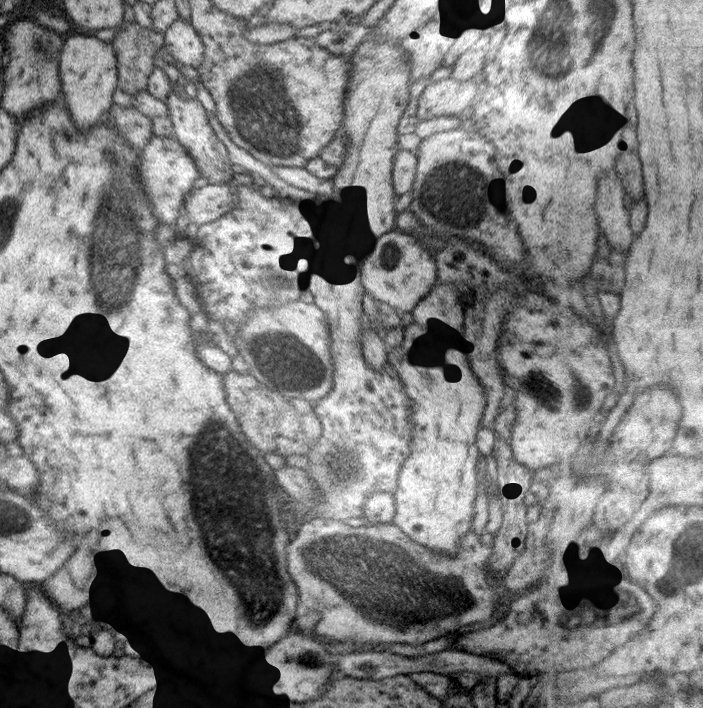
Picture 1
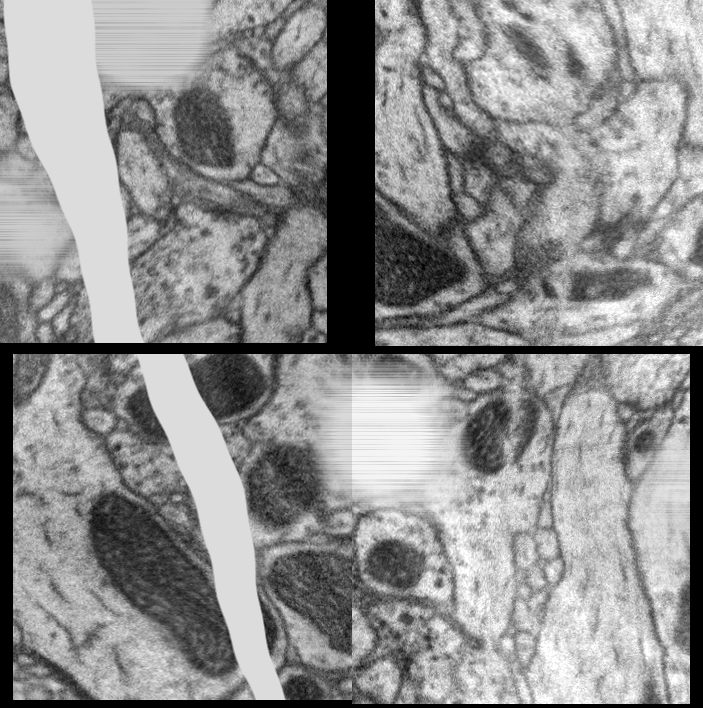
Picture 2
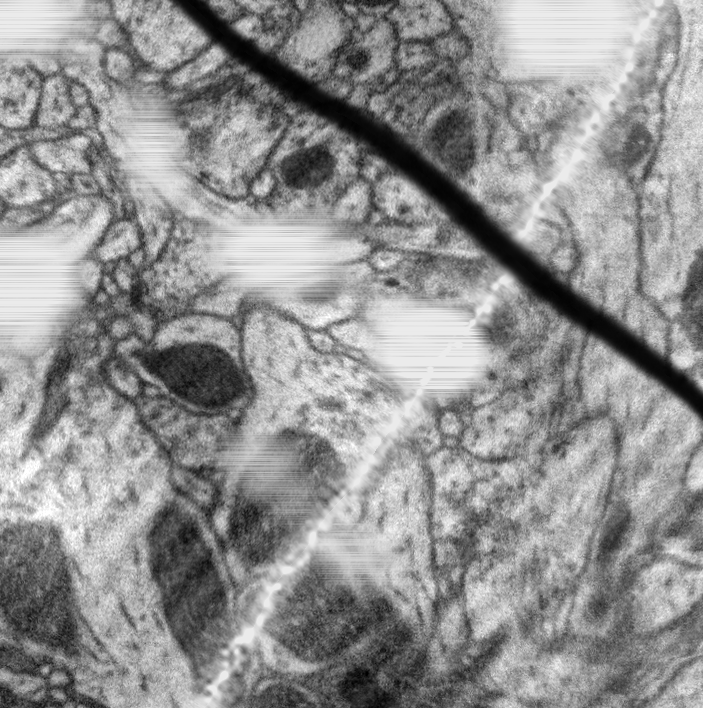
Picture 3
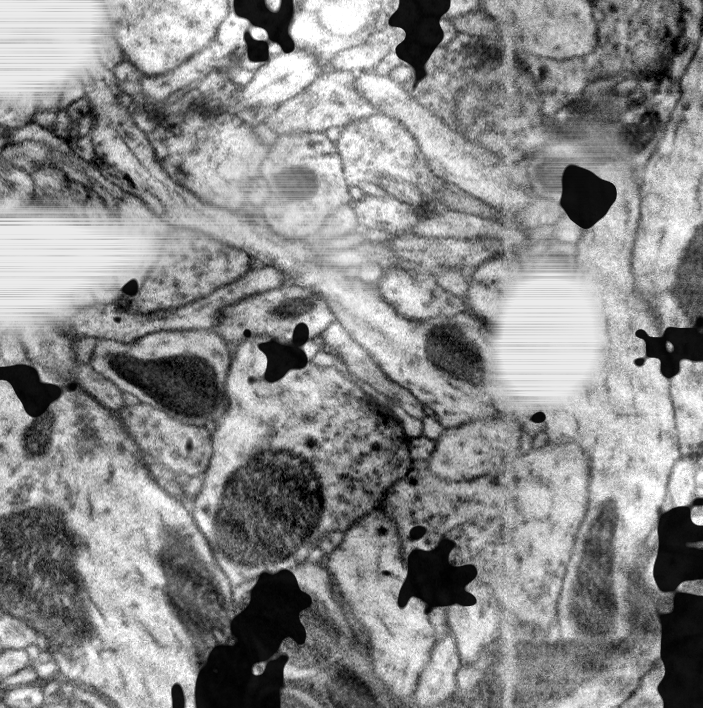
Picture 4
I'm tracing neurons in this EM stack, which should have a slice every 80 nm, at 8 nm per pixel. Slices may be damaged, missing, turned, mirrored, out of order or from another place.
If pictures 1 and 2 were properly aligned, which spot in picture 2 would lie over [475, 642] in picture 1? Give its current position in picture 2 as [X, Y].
[484, 316]

